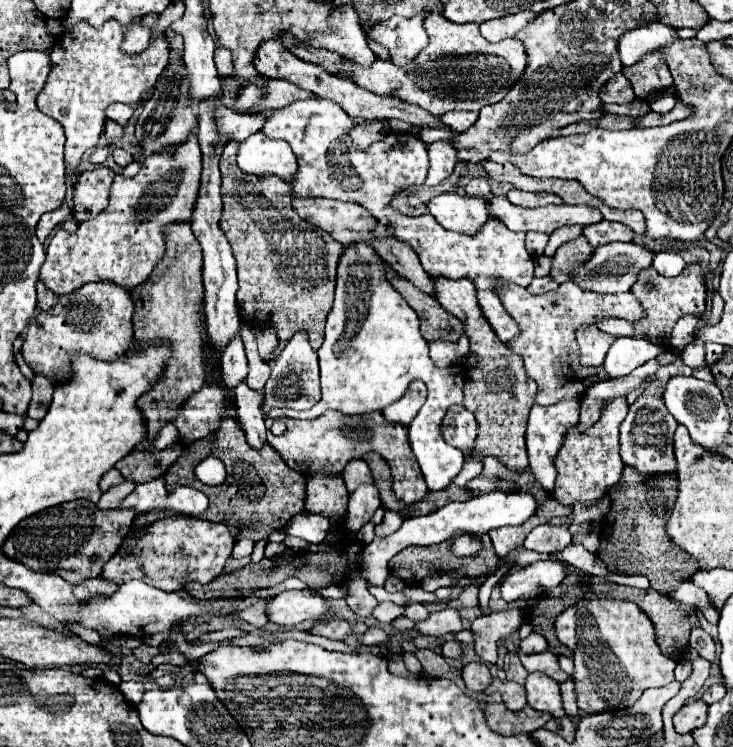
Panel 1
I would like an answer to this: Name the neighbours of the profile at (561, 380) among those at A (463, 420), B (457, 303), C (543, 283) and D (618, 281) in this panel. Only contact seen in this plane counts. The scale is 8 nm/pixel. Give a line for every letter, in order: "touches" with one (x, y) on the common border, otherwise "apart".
A: apart
B: touches (525, 370)
C: touches (541, 294)
D: touches (598, 292)

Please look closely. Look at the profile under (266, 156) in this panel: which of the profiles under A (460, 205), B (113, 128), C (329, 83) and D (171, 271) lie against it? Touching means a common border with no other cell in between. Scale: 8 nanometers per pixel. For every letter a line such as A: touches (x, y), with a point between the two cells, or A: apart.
A: apart
B: apart
C: apart
D: apart

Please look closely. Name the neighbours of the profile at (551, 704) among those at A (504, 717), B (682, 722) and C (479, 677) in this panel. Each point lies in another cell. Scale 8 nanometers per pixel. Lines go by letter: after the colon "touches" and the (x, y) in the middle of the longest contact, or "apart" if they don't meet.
A: touches (539, 711)
B: apart
C: apart

